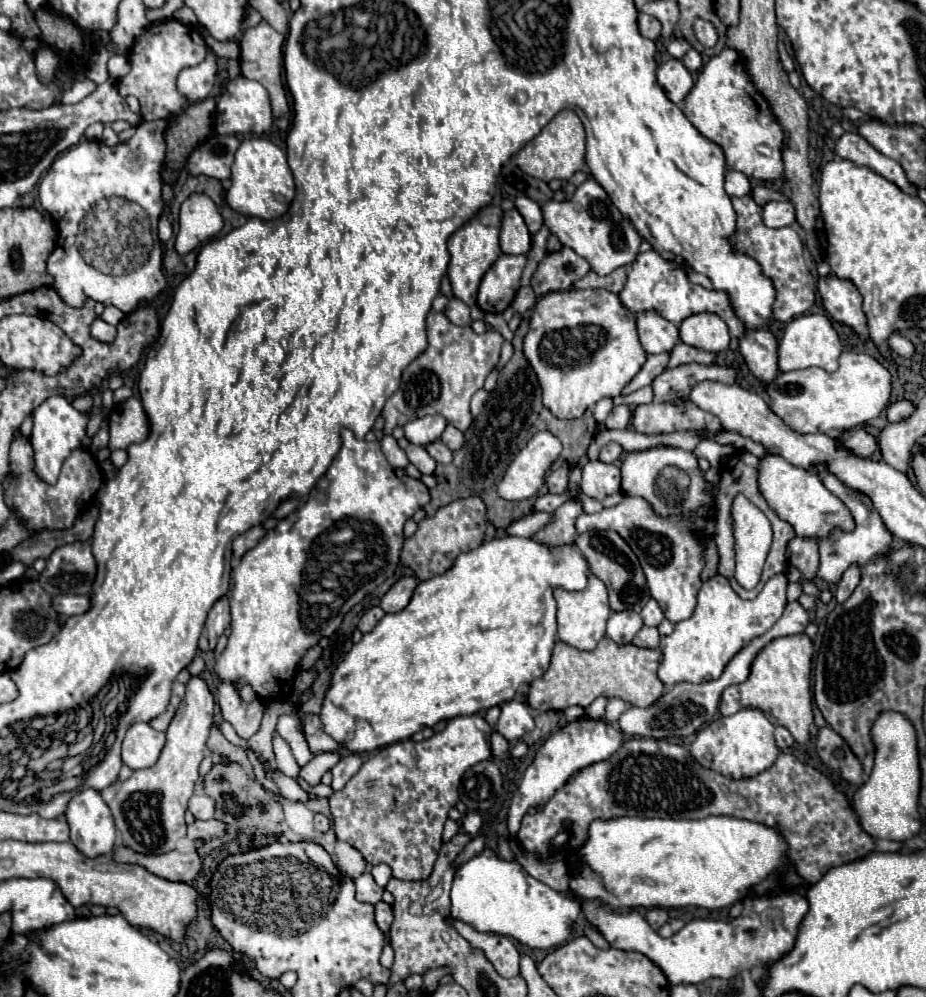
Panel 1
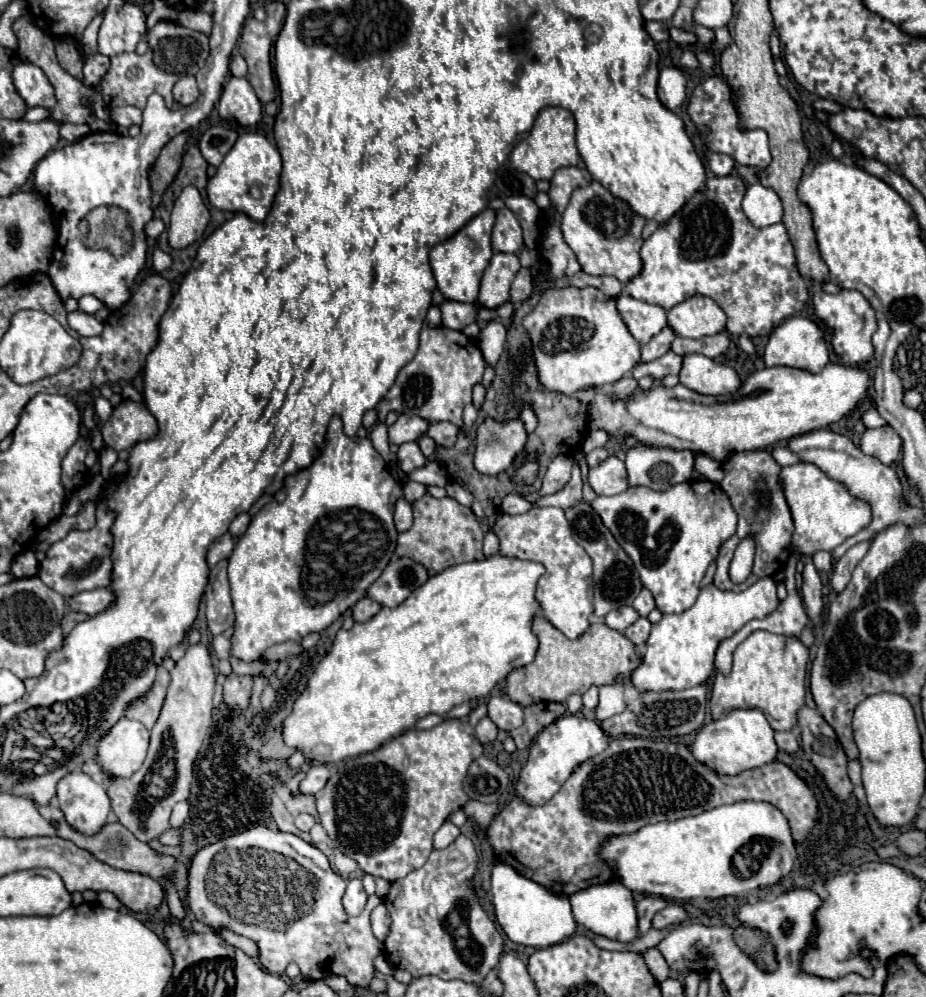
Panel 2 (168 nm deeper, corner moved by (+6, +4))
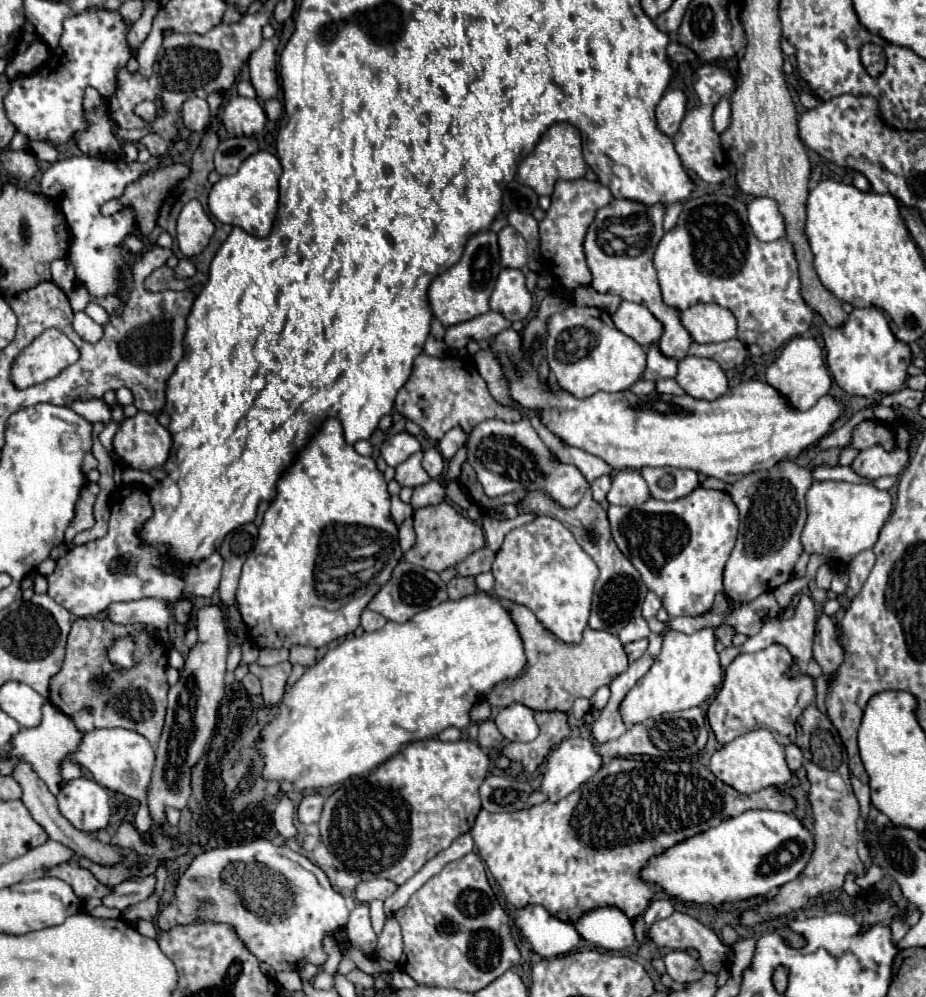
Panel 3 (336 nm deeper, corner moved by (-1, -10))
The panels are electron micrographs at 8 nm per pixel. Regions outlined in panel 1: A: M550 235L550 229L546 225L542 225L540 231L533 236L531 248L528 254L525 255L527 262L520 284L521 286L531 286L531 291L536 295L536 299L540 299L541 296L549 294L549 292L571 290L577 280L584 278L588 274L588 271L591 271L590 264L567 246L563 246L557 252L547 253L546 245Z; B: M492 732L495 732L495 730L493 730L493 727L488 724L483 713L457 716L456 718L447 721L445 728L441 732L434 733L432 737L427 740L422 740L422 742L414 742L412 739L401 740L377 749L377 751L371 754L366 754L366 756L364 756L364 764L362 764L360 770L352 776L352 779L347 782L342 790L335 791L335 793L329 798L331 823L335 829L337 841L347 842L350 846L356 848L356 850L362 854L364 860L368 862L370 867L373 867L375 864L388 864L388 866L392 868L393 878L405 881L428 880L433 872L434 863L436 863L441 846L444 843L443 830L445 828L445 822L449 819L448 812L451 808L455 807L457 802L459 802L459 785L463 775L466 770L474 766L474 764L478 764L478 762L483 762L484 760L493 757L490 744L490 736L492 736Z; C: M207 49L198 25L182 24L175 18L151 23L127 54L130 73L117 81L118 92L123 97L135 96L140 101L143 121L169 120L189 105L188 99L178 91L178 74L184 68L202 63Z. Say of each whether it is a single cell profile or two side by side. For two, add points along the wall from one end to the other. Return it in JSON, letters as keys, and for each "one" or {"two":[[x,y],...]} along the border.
{"A":{"two":[[547,253],[531,273],[529,284]]},"B":"one","C":"one"}

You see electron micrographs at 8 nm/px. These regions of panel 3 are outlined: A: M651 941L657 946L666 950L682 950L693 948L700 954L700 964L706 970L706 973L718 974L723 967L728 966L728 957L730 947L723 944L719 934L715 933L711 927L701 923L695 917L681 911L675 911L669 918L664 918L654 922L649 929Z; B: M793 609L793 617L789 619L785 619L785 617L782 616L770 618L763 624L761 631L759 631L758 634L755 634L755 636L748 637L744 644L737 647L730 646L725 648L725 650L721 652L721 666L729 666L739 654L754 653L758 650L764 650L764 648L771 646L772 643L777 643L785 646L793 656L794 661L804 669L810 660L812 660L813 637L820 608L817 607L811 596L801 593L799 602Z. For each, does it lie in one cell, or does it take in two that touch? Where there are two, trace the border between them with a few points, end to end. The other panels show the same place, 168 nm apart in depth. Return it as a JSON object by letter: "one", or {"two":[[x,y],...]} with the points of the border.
{"A":"one","B":"one"}

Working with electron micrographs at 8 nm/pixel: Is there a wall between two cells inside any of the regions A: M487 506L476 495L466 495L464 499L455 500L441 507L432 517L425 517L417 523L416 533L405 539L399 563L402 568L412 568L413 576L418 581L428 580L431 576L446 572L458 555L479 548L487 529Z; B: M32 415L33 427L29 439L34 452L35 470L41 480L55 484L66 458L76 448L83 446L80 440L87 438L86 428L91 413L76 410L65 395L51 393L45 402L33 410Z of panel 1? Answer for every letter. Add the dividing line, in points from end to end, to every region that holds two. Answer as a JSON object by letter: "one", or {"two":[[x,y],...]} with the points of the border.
{"A":"one","B":"one"}

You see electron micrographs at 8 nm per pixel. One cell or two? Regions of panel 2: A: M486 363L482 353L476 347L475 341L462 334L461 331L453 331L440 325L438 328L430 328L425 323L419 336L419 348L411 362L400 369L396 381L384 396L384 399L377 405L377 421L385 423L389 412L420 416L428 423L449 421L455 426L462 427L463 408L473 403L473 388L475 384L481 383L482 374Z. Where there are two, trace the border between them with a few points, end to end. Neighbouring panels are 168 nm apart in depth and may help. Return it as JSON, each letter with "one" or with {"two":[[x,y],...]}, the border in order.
{"A":"one"}

